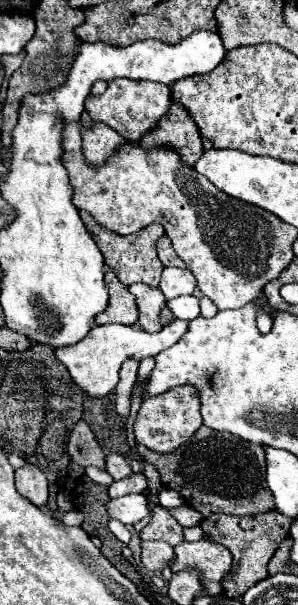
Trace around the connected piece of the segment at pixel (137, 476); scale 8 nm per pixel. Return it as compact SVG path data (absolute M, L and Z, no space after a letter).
M132 473L126 479L114 481L108 489L108 495L112 499L116 499L116 497L122 497L128 493L144 493L144 491L146 491L146 477L142 473Z

